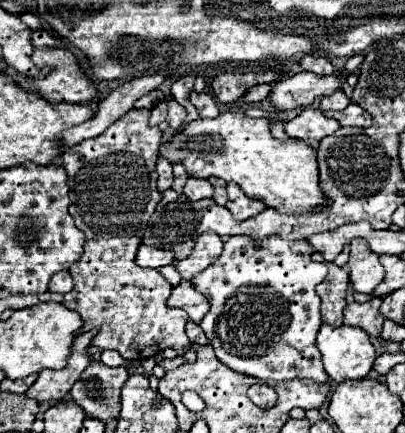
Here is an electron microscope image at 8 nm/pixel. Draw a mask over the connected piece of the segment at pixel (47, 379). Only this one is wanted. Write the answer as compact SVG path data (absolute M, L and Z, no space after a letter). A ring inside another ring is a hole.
M89 331L87 335L79 335L73 343L69 361L63 369L43 369L37 377L37 381L27 389L27 397L35 399L37 403L43 401L61 401L73 387L73 383L81 377L83 369L89 365L89 357L85 355L85 349L91 345L95 331Z

